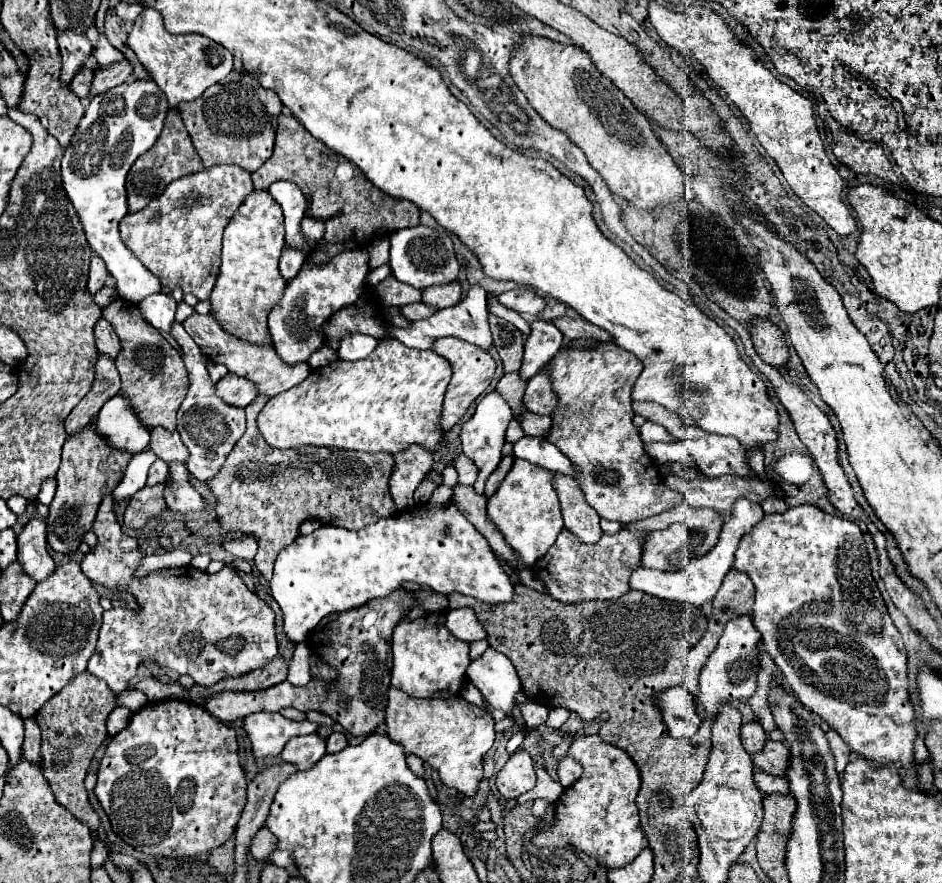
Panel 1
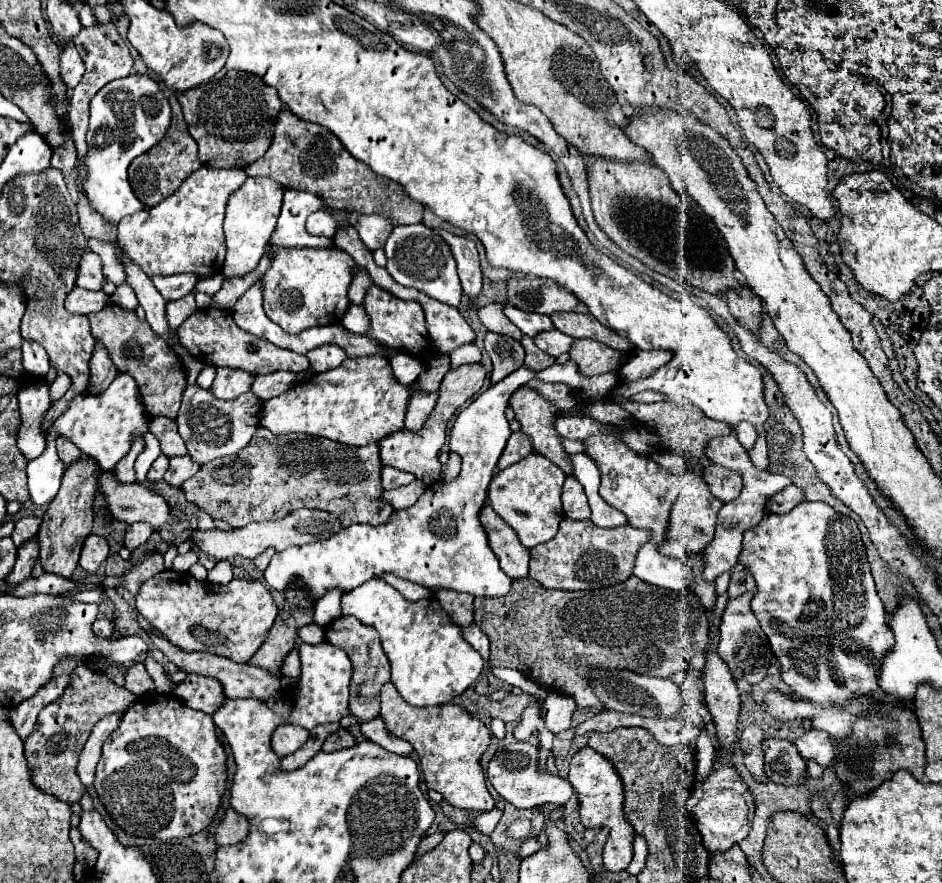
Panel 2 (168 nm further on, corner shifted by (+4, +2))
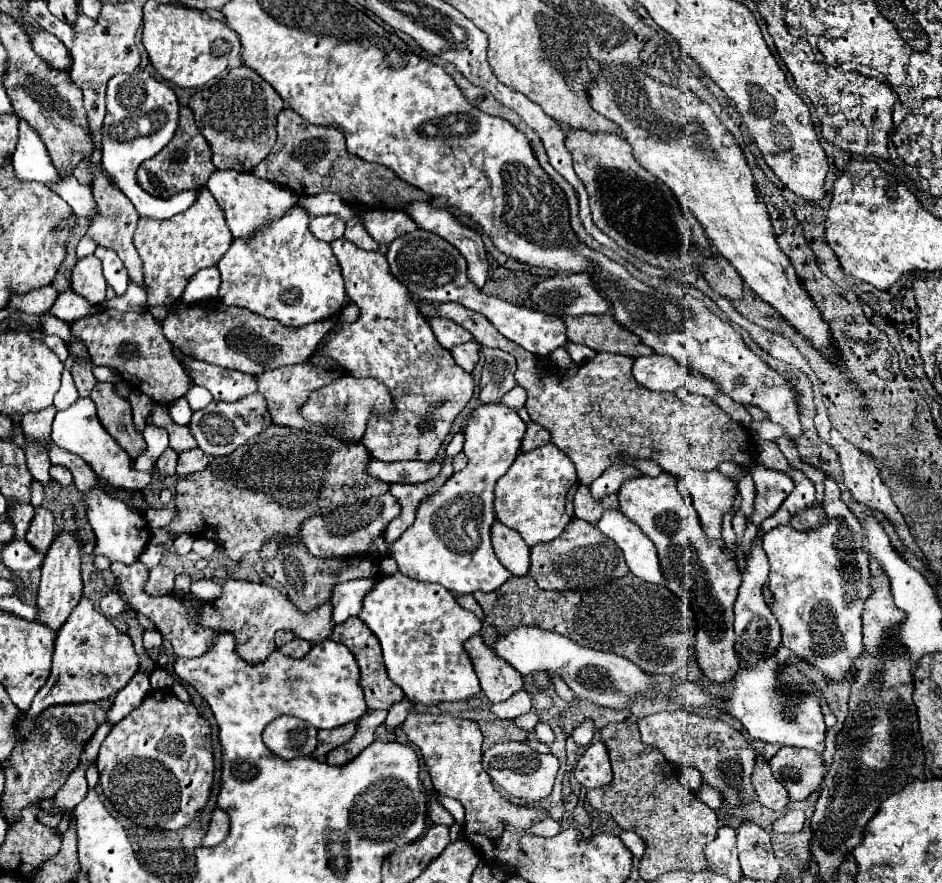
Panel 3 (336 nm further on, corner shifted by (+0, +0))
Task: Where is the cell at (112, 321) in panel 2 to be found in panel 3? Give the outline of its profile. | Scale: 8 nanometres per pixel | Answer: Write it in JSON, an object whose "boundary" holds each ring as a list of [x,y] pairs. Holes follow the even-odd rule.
{"boundary":[[[101,309],[95,315],[77,319],[71,325],[71,333],[77,335],[89,349],[95,365],[105,365],[123,375],[133,391],[141,391],[153,399],[153,403],[169,405],[187,393],[189,381],[183,365],[173,357],[171,343],[161,331],[149,311],[143,313],[121,313],[115,309]]]}

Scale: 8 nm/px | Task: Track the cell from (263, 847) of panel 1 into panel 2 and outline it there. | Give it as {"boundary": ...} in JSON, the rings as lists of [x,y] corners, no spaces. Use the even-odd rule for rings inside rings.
{"boundary":[[[227,809],[225,817],[217,825],[215,841],[217,845],[235,845],[241,839],[245,839],[247,833],[249,833],[249,821],[245,821],[245,817],[239,817],[239,813],[235,813],[233,809]]]}

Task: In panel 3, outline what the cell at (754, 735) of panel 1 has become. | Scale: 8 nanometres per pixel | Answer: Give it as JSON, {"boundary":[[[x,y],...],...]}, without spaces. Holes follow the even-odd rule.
{"boundary":[[[757,753],[757,759],[755,759],[753,787],[757,791],[757,799],[769,809],[781,811],[789,803],[789,795],[787,795],[785,787],[773,777],[771,767],[769,767],[767,759],[761,753]]]}

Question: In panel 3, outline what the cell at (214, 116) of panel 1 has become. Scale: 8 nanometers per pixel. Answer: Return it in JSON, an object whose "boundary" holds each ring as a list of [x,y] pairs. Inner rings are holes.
{"boundary":[[[243,65],[231,69],[215,85],[199,89],[189,101],[189,109],[197,119],[197,127],[211,147],[213,165],[217,169],[233,169],[243,173],[259,165],[273,149],[277,139],[277,115],[283,111],[283,107],[285,103],[277,91],[253,69]]]}

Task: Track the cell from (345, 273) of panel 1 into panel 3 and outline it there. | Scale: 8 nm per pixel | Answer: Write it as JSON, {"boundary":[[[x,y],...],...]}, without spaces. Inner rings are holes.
{"boundary":[[[293,207],[293,211],[287,211],[287,215],[279,221],[261,229],[253,239],[235,239],[217,263],[217,269],[221,271],[219,297],[225,305],[245,307],[267,319],[277,319],[285,327],[305,327],[315,321],[335,319],[347,301],[341,267],[331,251],[331,245],[313,237],[309,231],[309,215],[301,207]]]}

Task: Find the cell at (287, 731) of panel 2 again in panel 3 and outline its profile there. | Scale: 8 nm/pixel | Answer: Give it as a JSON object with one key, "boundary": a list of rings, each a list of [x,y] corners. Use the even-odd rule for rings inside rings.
{"boundary":[[[283,715],[267,725],[263,743],[281,759],[309,757],[317,745],[317,729],[301,719]]]}

